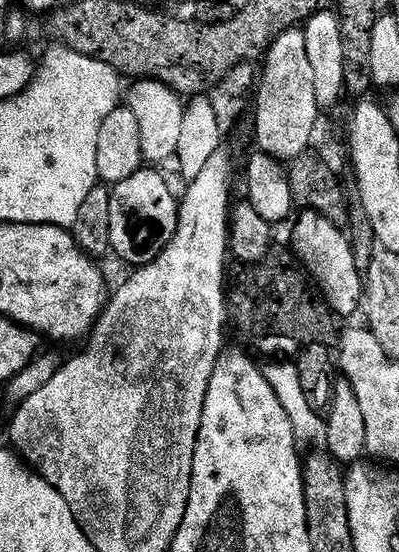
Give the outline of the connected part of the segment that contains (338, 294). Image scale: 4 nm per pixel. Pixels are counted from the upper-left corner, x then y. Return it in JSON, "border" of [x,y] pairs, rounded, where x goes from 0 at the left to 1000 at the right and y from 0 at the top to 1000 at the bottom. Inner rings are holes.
{"border":[[[769,380],[749,388],[754,391],[732,413],[729,455],[845,574],[882,572],[890,565],[895,571],[907,558],[912,509],[907,491],[890,482],[887,453],[875,429],[817,395],[807,395],[807,388]]]}

